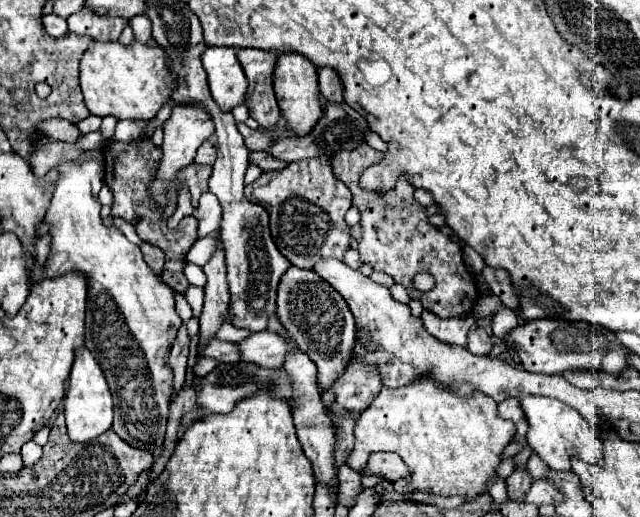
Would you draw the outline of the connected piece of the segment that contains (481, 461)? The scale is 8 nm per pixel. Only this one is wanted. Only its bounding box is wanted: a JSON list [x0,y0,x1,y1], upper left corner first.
[347,373,515,501]

